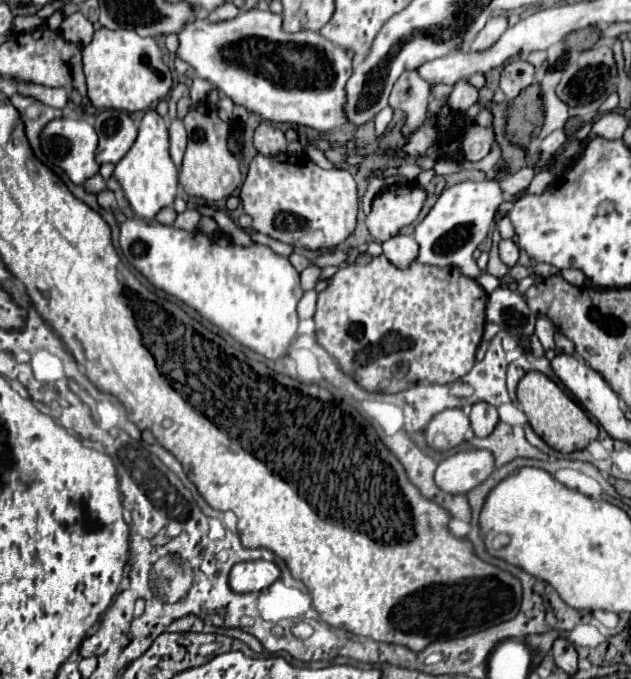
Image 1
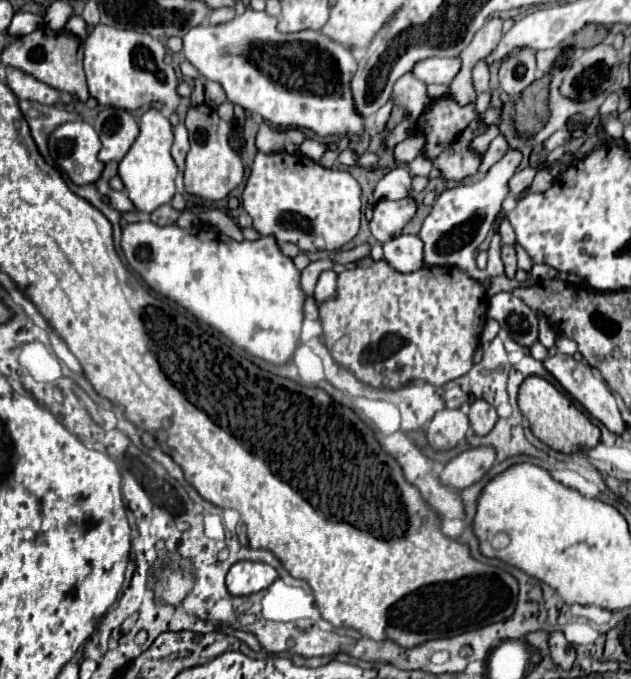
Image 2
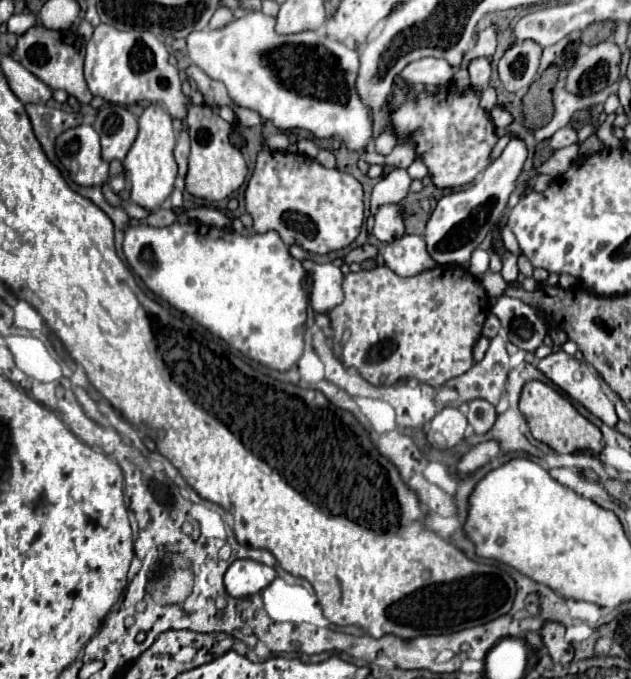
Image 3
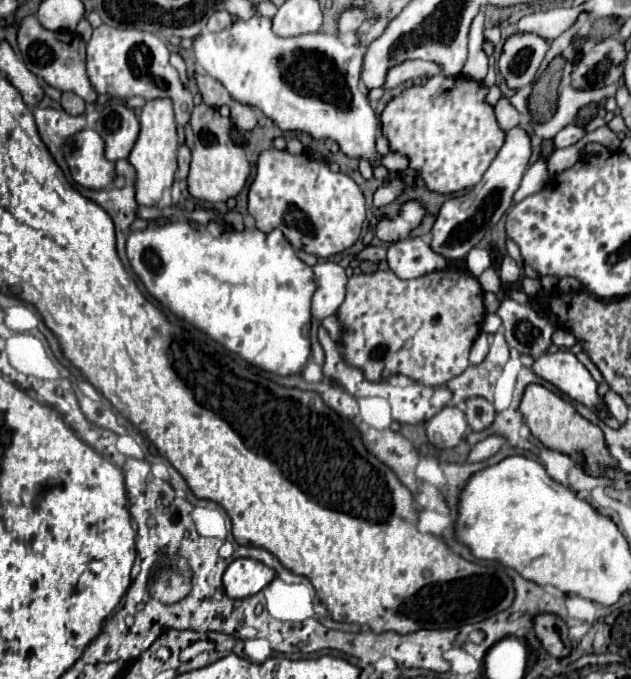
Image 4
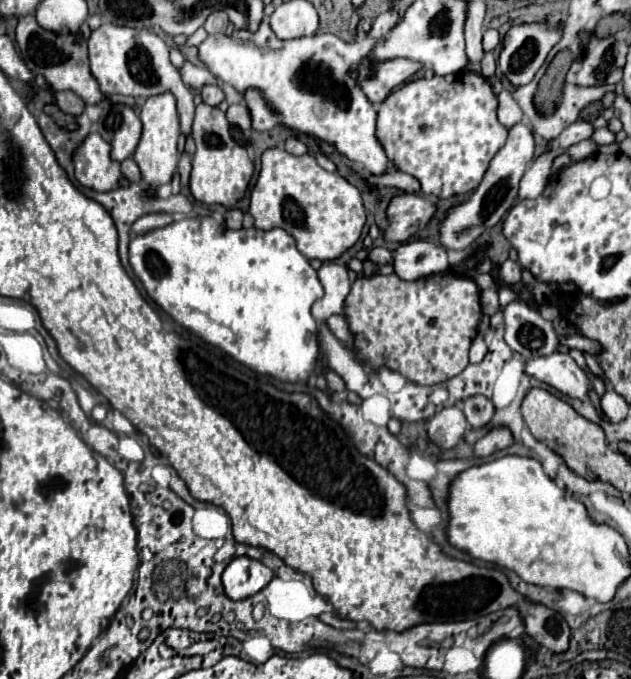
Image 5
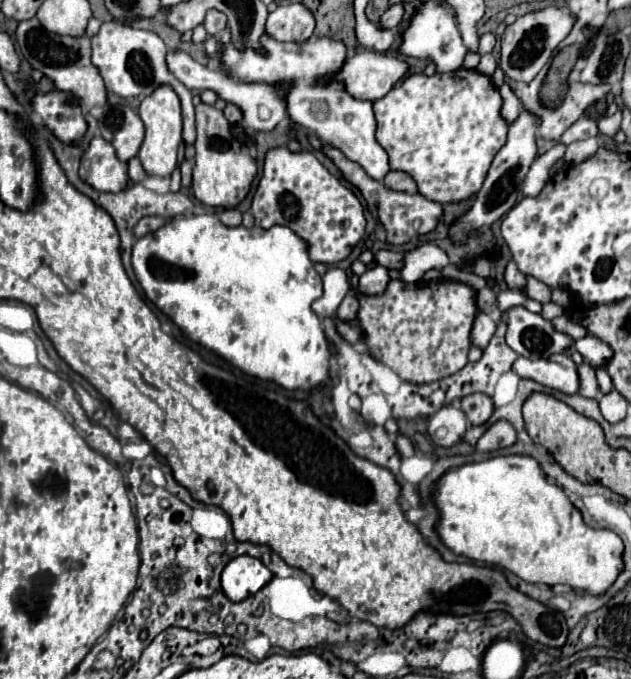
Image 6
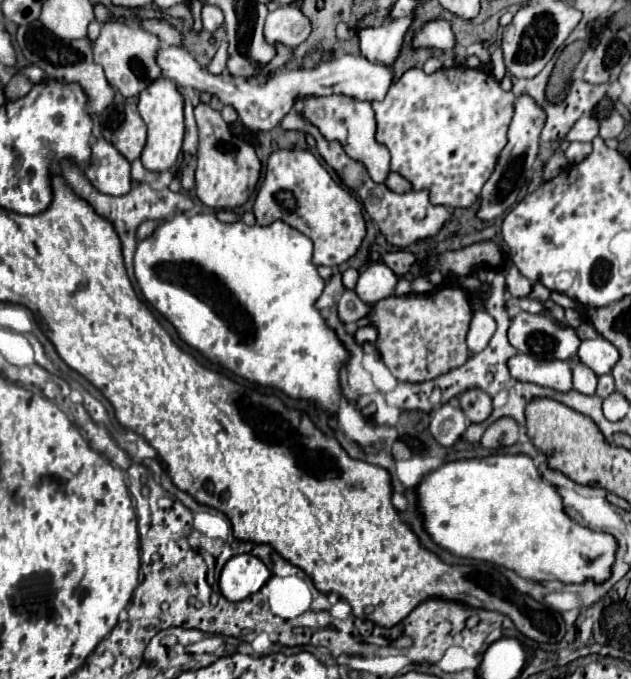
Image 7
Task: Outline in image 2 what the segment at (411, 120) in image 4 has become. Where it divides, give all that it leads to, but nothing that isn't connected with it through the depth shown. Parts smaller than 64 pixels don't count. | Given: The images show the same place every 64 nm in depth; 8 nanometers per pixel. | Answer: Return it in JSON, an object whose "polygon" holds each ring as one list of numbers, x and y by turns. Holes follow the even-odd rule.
{"polygon":[[450,96,440,98,440,100,432,100,428,104,426,112,418,120,418,130,424,132,424,136,426,136,424,152,432,160,432,164,442,170,442,178,462,180,462,178,478,172,482,158,470,150,472,138,482,132,480,118,474,112,474,104,458,106]]}

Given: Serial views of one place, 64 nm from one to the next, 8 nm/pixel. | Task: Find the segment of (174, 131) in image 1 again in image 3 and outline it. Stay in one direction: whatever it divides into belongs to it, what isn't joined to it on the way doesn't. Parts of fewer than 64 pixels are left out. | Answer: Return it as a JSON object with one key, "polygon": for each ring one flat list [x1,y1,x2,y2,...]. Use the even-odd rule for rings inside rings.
{"polygon":[[182,130,182,132,178,134,176,148,174,148,174,158,176,158,176,162,178,162,178,174,180,174,180,176,186,174,188,154,190,154,190,140,188,140,188,132]]}

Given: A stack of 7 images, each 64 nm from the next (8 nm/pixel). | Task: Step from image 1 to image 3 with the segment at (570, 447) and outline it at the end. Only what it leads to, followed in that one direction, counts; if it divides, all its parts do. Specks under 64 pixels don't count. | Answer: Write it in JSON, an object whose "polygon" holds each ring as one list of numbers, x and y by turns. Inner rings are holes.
{"polygon":[[530,380,522,388,520,396,520,412,524,414,532,436,552,450,560,454,584,452,584,454,598,454,602,450,602,432,590,420,586,420,560,392,540,380]]}

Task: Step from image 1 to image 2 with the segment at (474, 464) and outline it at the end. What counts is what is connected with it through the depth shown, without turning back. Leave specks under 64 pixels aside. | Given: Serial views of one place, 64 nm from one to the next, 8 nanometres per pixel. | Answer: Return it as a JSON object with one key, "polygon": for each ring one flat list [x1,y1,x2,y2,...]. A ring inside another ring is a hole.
{"polygon":[[470,448,458,456,454,456,440,472,440,482,448,488,464,490,478,480,496,464,494,448]]}

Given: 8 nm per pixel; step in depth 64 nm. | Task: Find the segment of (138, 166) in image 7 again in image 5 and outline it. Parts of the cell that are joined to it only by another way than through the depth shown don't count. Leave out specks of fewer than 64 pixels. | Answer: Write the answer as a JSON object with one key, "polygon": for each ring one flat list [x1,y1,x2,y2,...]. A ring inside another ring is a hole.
{"polygon":[[126,158,120,166,122,166,122,176,128,182,140,182,140,170,138,170,138,166,136,166,136,162,132,158]]}

